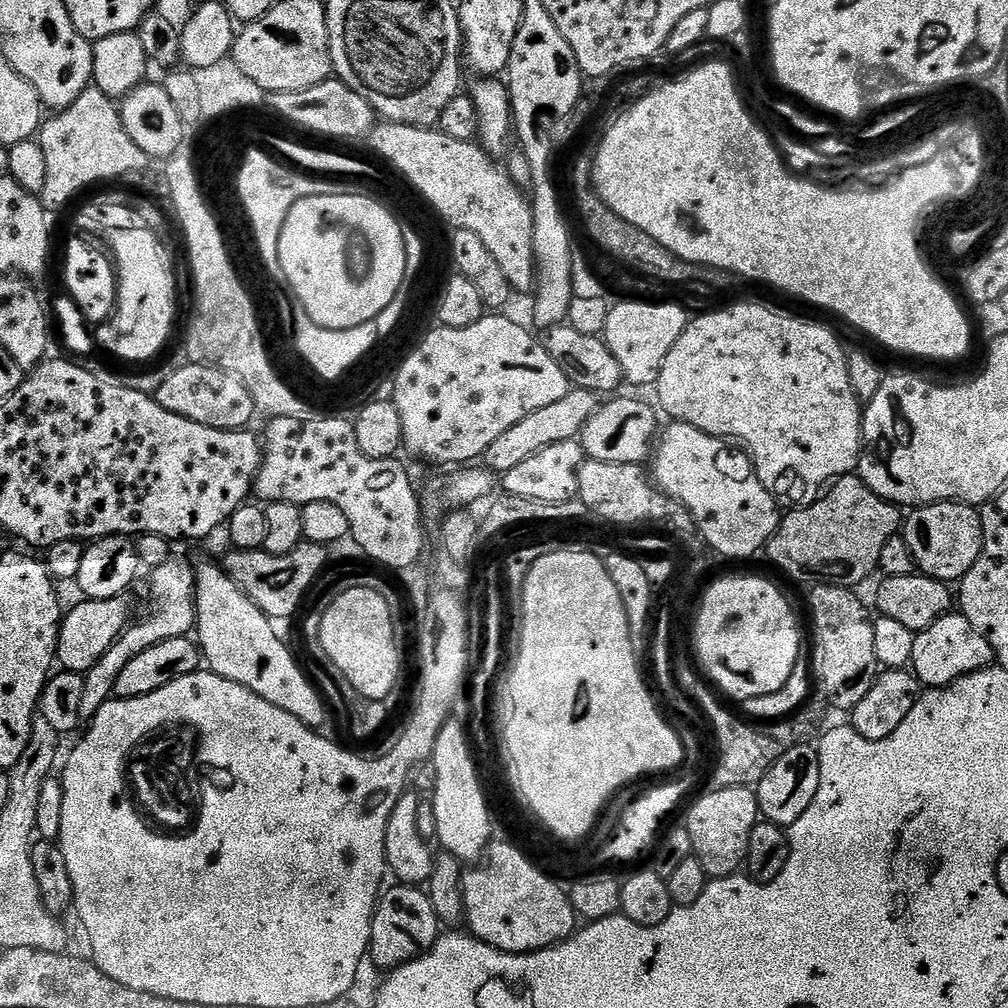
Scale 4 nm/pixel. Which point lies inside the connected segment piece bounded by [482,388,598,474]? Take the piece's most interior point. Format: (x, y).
(564, 420)

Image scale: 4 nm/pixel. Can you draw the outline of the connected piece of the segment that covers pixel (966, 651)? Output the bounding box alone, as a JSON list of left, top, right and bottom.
[910,610,996,690]

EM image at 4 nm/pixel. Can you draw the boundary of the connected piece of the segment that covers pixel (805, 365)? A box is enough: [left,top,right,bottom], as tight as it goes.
[654,304,862,510]

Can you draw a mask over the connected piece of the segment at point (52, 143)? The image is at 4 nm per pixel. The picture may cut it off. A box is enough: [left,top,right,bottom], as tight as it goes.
[38,86,150,210]

